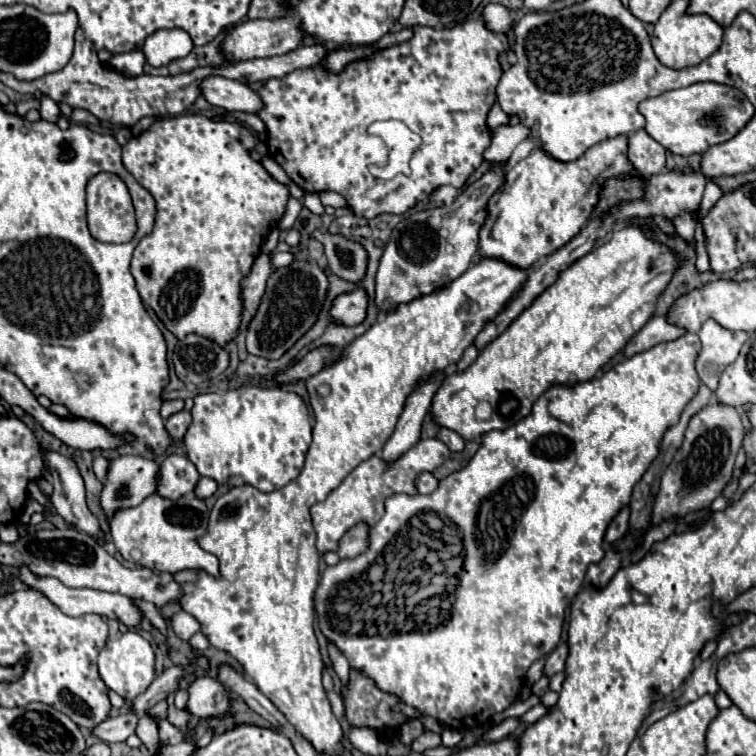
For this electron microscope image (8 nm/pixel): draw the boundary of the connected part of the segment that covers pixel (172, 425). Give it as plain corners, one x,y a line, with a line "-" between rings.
185,410
175,412
175,414
165,422
165,428
167,428
169,436
175,438
175,440
181,440
181,438
185,436
185,432
187,432
189,426
191,426
191,414
185,412

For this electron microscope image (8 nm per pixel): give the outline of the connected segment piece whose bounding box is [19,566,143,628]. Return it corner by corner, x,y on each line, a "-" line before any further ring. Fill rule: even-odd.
22,566
19,570
19,580
27,586
27,588
33,588
37,592
41,592
45,598
49,598
63,614
67,616
83,616
83,614
99,614
99,616
105,616
105,618
115,618
127,626
139,626
139,620
143,618
141,612
133,606
131,598
129,596
123,596
123,594
111,594
111,592
99,592
99,590
91,590
91,588
69,588
65,584
61,584
59,580
51,578
51,576
37,576
33,574
27,566

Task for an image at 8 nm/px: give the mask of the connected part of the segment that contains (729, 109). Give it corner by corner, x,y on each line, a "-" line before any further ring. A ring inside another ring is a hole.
697,82
687,88
663,92
639,104
639,112
647,120
647,134
673,154
703,154
709,146
731,140
755,114
753,104
733,86
717,82

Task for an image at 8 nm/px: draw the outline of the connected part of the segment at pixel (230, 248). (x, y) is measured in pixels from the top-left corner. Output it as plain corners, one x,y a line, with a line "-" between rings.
181,114
181,116
169,116
169,118
157,120
151,128
147,128
139,136
131,138
122,147
123,165
151,193
151,196
157,202
155,228
149,236
145,236
137,244
137,248
133,252
133,260
131,260
131,274
135,278
137,292
139,292
143,304
151,306
153,312
157,314
157,318
165,324
165,328
171,334
175,334
179,340
183,340
183,336
187,336
187,334
197,334
197,336
213,340
219,346
225,346
239,334
241,310
243,310
243,306
241,306
241,282
251,272
251,266
253,266
265,238
269,236
271,228
277,226
277,222
281,220
281,216
285,212
285,206
287,206
287,200
289,200
287,186
279,184
277,180
271,180
271,176
267,176
267,170
249,156
249,150
255,148
255,142
257,142
257,138
253,136
253,132
247,130
245,126
239,126
237,122
211,122
203,114

